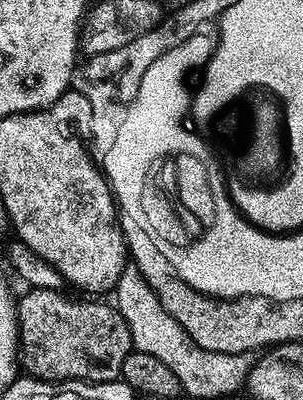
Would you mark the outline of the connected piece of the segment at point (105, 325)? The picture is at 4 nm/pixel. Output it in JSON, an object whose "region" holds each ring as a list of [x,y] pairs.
{"region":[[[23,290],[18,308],[18,354],[20,367],[31,379],[51,381],[77,381],[80,383],[112,383],[121,376],[124,357],[132,349],[128,325],[116,306],[106,303],[80,303],[68,299],[61,290]]]}

